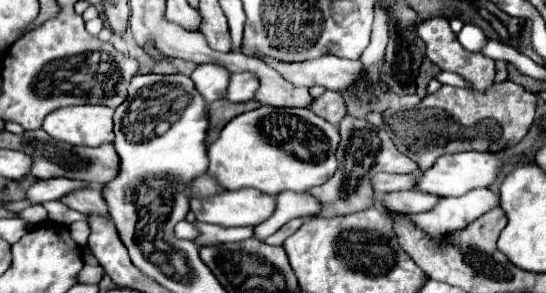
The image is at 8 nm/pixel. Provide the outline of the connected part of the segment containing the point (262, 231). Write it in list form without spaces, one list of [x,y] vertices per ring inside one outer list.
[[[282,192],[278,194],[278,206],[276,212],[262,224],[254,226],[254,238],[258,240],[266,240],[268,236],[272,236],[280,226],[284,226],[288,220],[292,218],[302,218],[302,216],[312,216],[318,214],[320,206],[316,198],[310,198],[310,194],[302,192]]]

